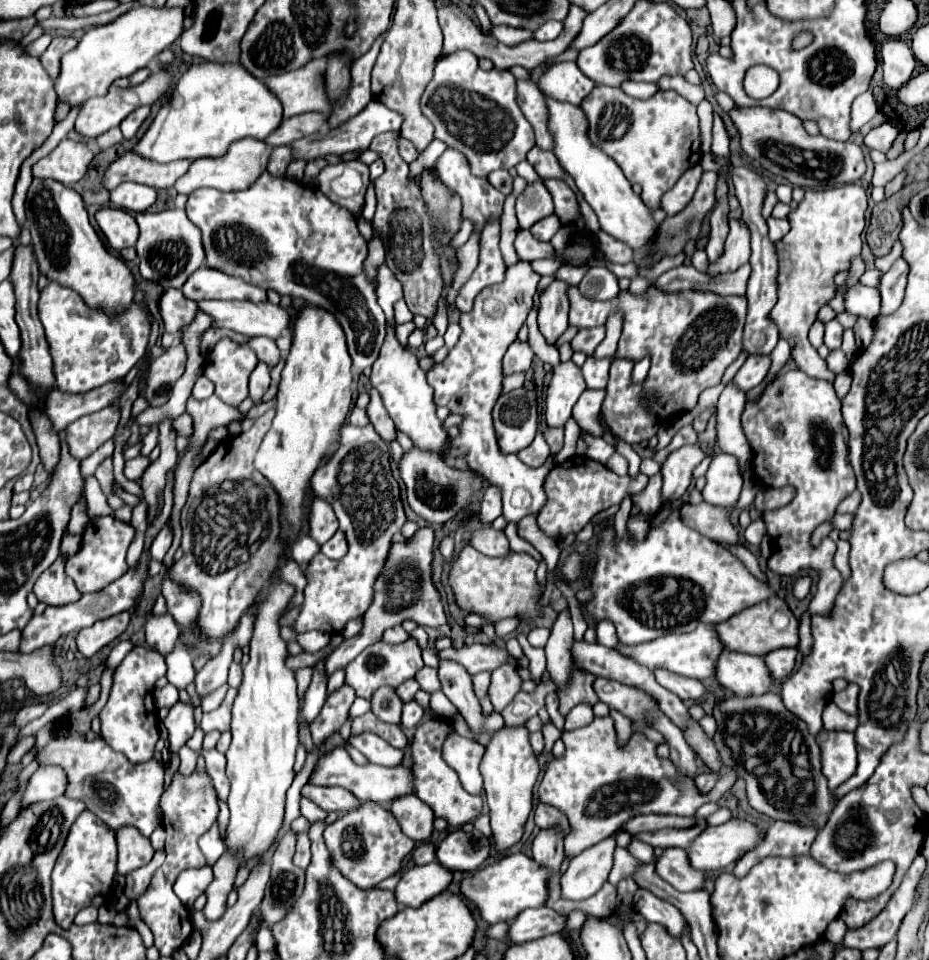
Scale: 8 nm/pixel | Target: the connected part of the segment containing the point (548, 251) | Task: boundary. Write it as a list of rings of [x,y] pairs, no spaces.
[[[528,230],[518,232],[514,246],[516,246],[520,260],[538,260],[538,258],[552,258],[554,256],[552,244],[536,240]]]

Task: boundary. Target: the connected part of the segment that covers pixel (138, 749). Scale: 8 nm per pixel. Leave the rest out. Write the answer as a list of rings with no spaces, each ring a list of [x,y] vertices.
[[[134,646],[130,654],[122,660],[122,664],[114,672],[114,682],[110,690],[110,698],[100,712],[102,732],[100,736],[116,750],[130,758],[130,762],[146,762],[154,756],[154,748],[158,742],[158,710],[154,706],[154,686],[156,680],[166,674],[164,658],[144,646]]]

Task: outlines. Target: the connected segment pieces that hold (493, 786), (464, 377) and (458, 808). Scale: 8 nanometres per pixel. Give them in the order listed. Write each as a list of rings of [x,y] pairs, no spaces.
[[[504,726],[498,732],[494,732],[490,744],[486,746],[480,772],[484,778],[484,792],[490,808],[494,850],[502,854],[522,840],[526,820],[532,812],[532,788],[540,768],[528,742],[528,730],[524,726],[518,726],[518,728]]]
[[[518,262],[506,270],[506,278],[500,284],[484,288],[468,314],[460,314],[462,334],[458,344],[448,352],[446,360],[434,364],[426,376],[428,384],[434,388],[434,404],[446,406],[450,414],[462,416],[460,434],[448,442],[446,456],[464,456],[472,470],[478,470],[490,484],[502,490],[502,516],[506,522],[520,522],[524,516],[538,516],[546,504],[544,480],[550,470],[552,458],[540,468],[526,466],[516,454],[504,456],[500,446],[496,446],[496,434],[492,426],[492,408],[502,394],[502,358],[508,346],[516,340],[520,326],[524,324],[532,298],[536,294],[540,276],[530,268],[528,262]]]
[[[430,718],[424,720],[410,742],[412,750],[412,766],[414,766],[414,794],[434,810],[436,818],[444,818],[450,828],[462,828],[466,822],[474,822],[482,814],[482,798],[468,794],[456,770],[452,770],[442,758],[442,742],[446,734],[454,732],[454,724],[450,720]]]

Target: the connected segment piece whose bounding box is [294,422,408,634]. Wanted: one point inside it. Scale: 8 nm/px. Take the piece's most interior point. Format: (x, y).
(358, 483)

